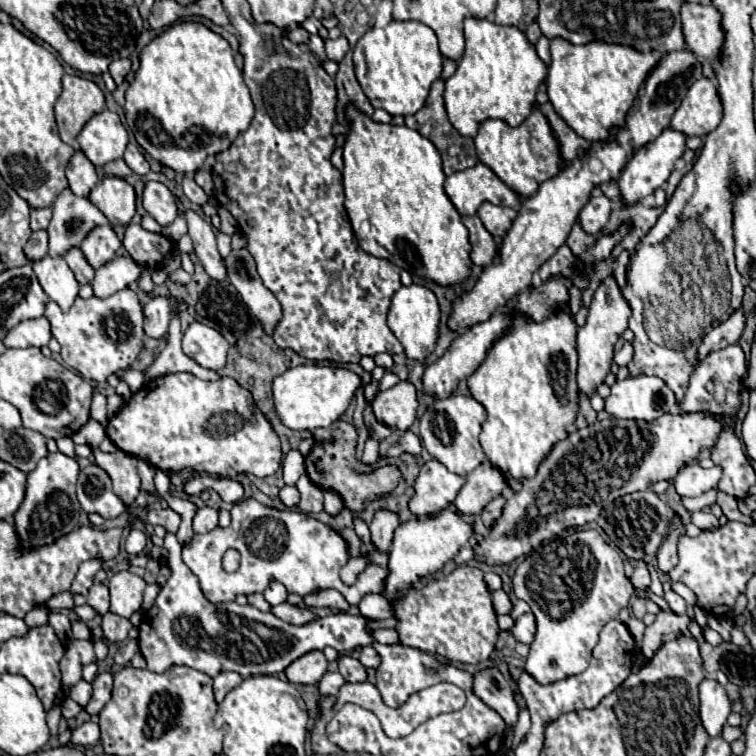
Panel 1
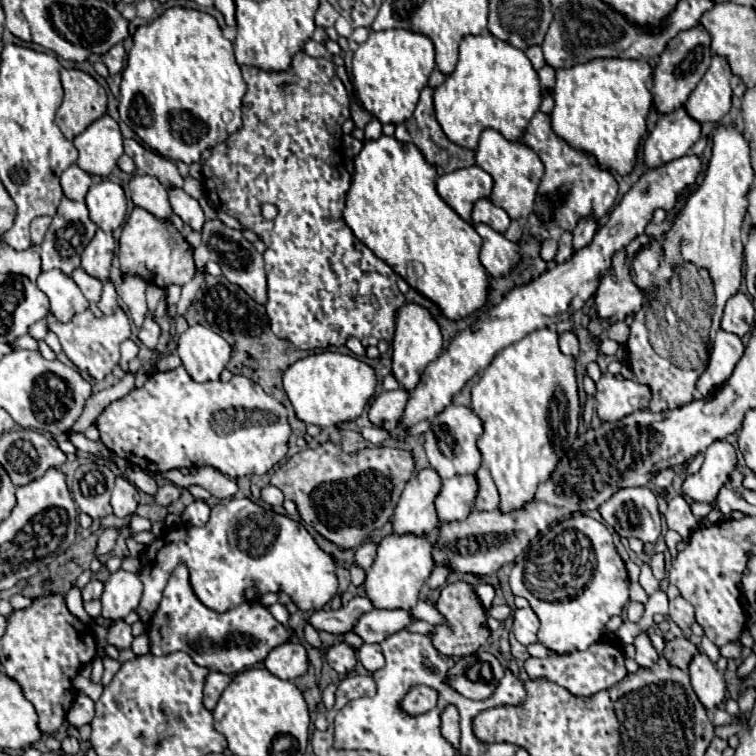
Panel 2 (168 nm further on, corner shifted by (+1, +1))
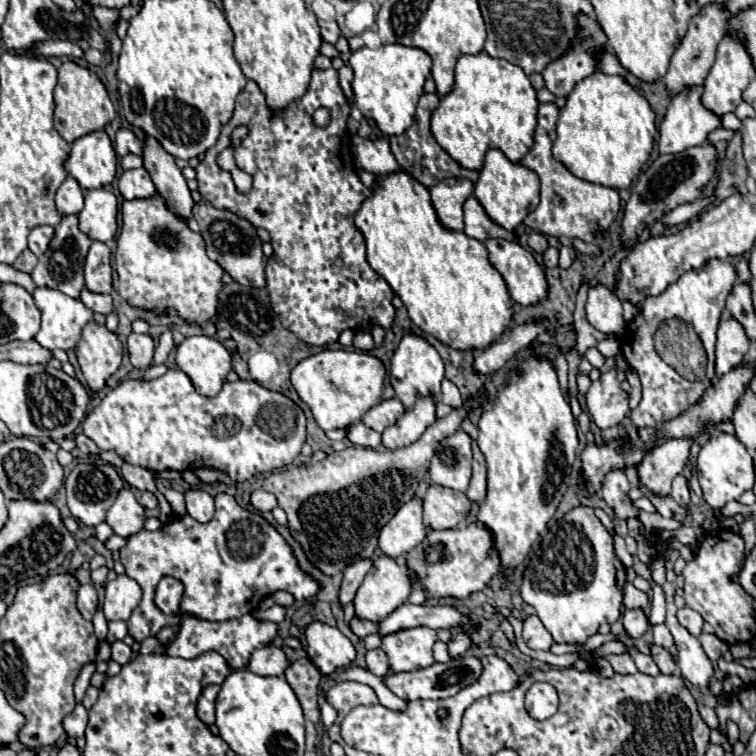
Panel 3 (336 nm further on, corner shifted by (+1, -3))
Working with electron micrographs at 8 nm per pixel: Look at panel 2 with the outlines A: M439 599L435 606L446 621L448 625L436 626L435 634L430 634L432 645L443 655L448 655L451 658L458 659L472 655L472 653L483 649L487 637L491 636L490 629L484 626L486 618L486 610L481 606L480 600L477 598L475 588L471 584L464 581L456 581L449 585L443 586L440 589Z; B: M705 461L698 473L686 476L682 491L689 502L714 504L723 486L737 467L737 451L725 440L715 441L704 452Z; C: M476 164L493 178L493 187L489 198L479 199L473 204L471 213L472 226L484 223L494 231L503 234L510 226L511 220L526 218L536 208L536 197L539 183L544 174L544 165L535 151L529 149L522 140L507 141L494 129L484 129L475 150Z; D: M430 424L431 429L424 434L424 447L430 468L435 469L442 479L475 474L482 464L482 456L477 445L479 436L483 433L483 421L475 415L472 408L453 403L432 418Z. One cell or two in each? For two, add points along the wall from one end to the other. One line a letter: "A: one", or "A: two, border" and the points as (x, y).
A: one
B: one
C: two, border (487, 198), (495, 205), (500, 206), (511, 219)
D: one

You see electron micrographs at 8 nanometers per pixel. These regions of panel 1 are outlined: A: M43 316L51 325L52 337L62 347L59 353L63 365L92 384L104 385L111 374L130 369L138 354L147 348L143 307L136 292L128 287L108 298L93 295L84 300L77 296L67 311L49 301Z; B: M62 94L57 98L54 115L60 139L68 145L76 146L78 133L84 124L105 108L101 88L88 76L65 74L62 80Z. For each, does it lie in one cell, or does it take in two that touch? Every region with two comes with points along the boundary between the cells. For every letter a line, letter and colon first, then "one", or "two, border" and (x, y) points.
A: one
B: one

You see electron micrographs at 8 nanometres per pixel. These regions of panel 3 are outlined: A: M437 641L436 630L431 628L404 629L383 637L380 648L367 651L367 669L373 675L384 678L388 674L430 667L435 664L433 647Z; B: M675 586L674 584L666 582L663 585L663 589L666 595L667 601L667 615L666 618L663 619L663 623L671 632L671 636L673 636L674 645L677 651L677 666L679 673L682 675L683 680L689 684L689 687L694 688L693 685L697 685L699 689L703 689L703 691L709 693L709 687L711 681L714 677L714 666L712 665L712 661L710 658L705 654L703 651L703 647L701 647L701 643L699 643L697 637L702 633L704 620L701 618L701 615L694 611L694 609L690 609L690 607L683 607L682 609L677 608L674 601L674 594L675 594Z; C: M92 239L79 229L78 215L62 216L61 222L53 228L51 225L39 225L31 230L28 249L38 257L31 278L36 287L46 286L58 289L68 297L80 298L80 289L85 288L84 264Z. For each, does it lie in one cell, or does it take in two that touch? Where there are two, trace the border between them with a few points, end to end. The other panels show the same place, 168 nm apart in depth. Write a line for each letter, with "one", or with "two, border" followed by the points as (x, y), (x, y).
A: two, border (380, 647), (388, 660), (390, 673)
B: two, border (677, 609), (675, 616), (678, 621), (696, 637)
C: two, border (54, 228), (47, 247), (38, 258)

